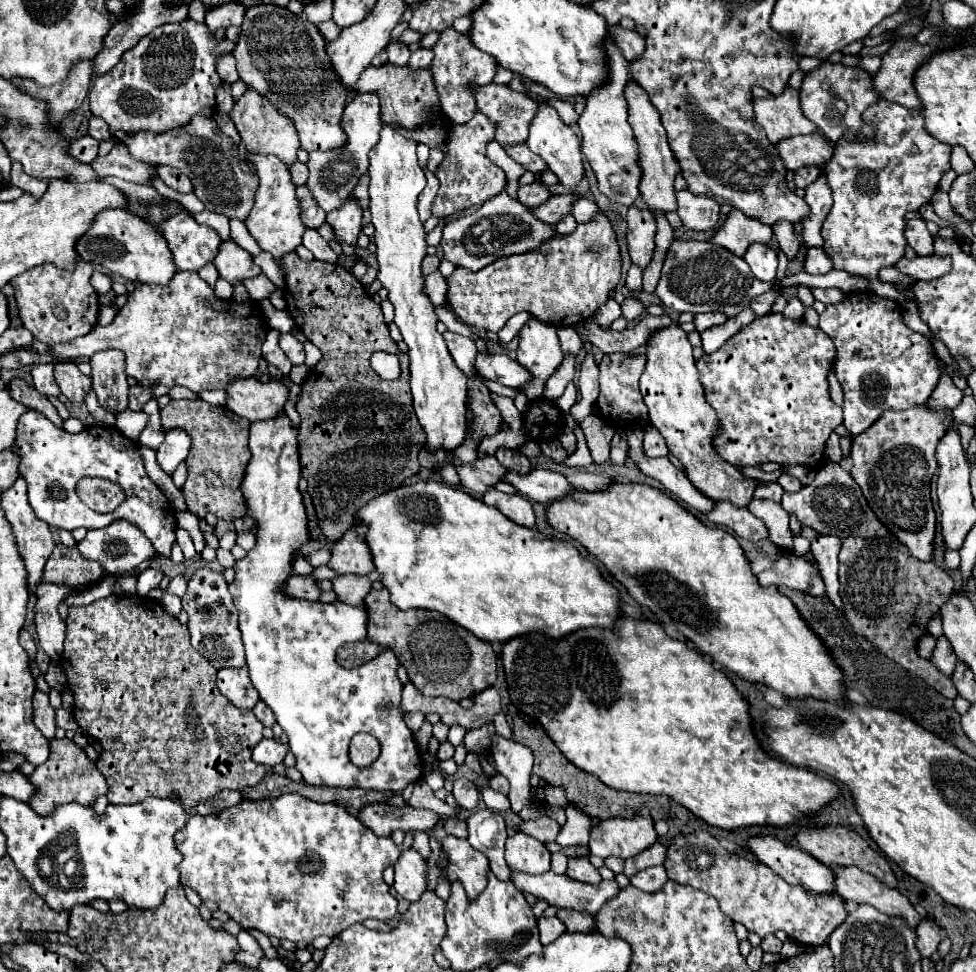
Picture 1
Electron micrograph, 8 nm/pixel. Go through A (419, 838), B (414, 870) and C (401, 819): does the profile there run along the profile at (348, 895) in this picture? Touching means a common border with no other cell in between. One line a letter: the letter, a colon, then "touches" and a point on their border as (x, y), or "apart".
A: touches (412, 839)
B: touches (400, 855)
C: touches (372, 829)

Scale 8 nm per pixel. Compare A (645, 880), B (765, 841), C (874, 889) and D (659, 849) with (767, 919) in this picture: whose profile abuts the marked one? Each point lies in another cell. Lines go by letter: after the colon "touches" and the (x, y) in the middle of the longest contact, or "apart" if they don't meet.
A: touches (666, 871)
B: touches (789, 882)
C: touches (839, 895)
D: touches (666, 853)

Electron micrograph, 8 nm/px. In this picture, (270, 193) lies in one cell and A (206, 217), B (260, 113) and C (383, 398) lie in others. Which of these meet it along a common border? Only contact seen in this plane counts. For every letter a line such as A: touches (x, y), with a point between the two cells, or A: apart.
A: apart
B: touches (270, 154)
C: touches (286, 253)

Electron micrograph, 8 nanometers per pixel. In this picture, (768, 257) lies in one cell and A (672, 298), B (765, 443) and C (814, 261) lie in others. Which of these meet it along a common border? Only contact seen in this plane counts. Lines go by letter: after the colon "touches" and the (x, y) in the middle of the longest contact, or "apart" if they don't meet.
A: touches (752, 272)
B: apart
C: apart

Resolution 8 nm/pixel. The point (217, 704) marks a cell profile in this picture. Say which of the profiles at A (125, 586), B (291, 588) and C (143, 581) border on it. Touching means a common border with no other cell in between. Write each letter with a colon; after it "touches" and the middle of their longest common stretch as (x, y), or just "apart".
A: touches (123, 594)
B: apart
C: touches (141, 596)

